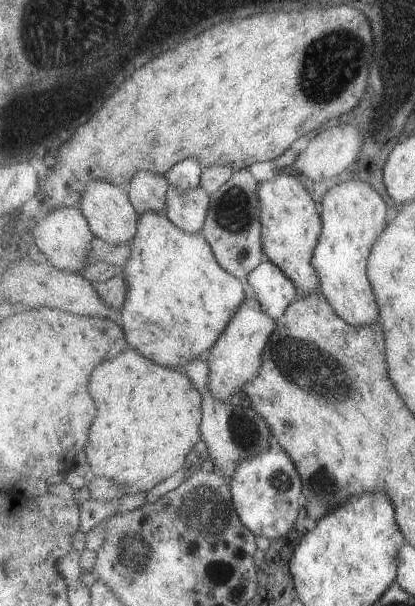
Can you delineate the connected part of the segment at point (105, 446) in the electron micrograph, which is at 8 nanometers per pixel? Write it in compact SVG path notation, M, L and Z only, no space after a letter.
M132 347L102 362L95 371L90 393L98 401L98 421L90 429L90 445L85 449L90 470L98 478L125 486L125 495L144 494L184 468L188 454L202 439L203 395L184 371L161 366Z

